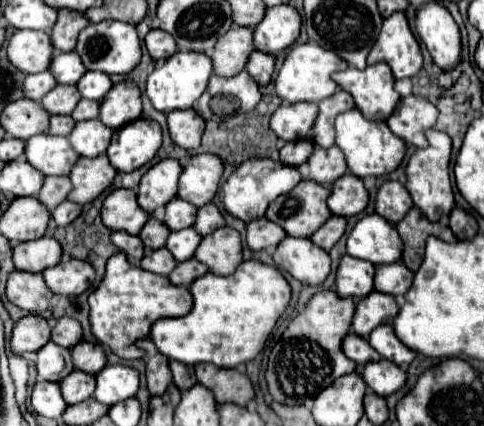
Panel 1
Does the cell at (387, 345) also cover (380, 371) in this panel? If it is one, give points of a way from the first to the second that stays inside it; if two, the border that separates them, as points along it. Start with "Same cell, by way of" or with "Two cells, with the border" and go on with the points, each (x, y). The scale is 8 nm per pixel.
Two cells, with the border (381, 358), (389, 359), (389, 362), (397, 363), (401, 368), (406, 369)

